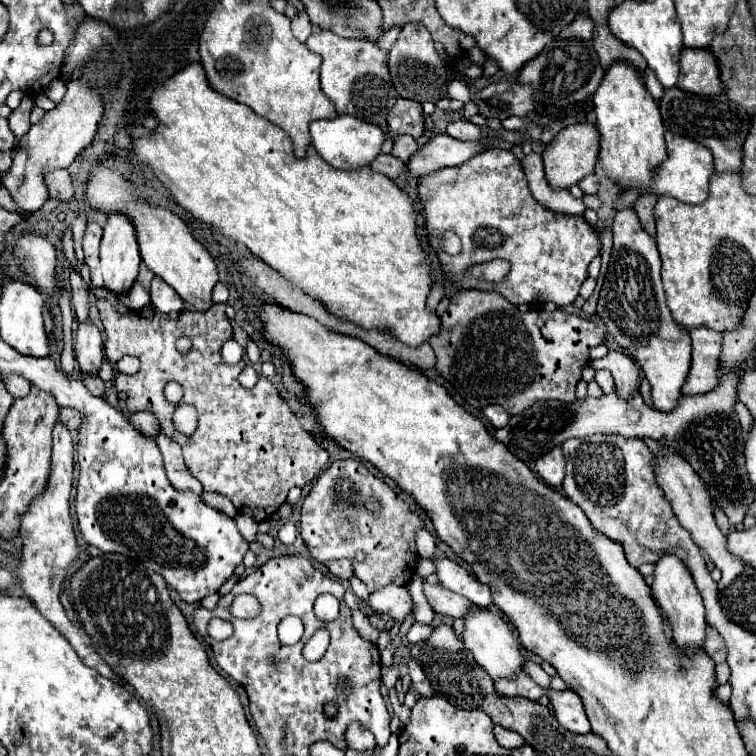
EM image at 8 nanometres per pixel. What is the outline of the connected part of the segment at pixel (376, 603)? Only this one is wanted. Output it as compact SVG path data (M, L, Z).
M385 586L369 596L369 606L375 612L389 614L393 620L403 622L405 616L411 612L413 602L405 586Z

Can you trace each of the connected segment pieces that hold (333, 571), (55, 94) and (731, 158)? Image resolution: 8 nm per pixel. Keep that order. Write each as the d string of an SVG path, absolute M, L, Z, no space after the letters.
M331 560L331 562L325 562L325 568L331 576L339 578L339 580L349 580L353 576L353 568L351 568L351 562L349 560Z
M53 80L53 82L45 88L45 94L47 94L55 104L59 104L61 98L63 98L63 94L65 94L65 86L63 86L63 82Z
M669 88L665 90L665 96L659 100L659 108L667 130L671 130L673 134L691 138L713 152L715 170L719 174L741 170L743 142L751 130L751 118L741 106L735 106L725 94L697 96L697 94L683 92L679 88Z

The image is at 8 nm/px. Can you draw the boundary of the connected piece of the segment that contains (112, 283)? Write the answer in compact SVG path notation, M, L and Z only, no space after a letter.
M111 214L103 228L101 270L109 292L121 294L133 286L139 274L139 244L133 222L125 214Z

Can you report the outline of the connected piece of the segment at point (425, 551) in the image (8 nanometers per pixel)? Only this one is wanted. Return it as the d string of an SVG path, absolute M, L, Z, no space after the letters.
M421 528L417 530L417 552L419 552L419 558L425 558L425 560L435 560L435 540L433 536L429 534L429 530Z

